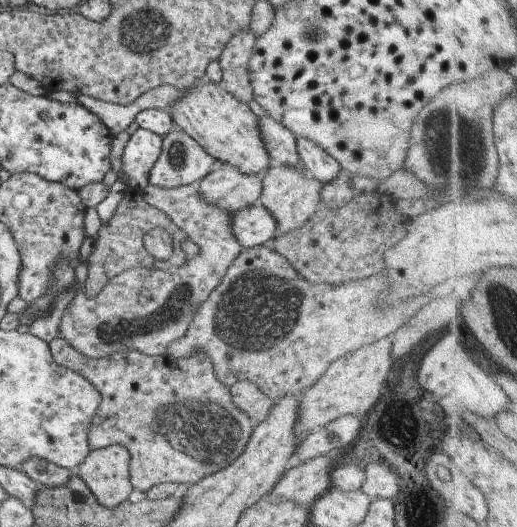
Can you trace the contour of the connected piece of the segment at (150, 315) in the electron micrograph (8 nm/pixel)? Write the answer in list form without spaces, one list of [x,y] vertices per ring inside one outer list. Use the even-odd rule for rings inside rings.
[[[147,183],[143,188],[143,192],[144,201],[149,203],[152,207],[163,211],[164,214],[166,214],[166,216],[168,216],[168,218],[170,218],[170,220],[178,228],[186,233],[187,239],[190,239],[190,241],[197,245],[199,253],[196,255],[196,257],[192,258],[191,260],[187,259],[185,263],[183,263],[181,266],[175,267],[173,270],[156,270],[144,266],[132,266],[128,271],[115,275],[112,279],[106,281],[104,283],[104,287],[93,298],[86,297],[82,289],[79,288],[72,301],[64,308],[64,311],[62,312],[59,323],[59,334],[61,335],[60,338],[66,340],[74,349],[77,349],[80,353],[83,353],[87,358],[106,357],[111,353],[119,352],[120,350],[138,350],[139,352],[149,356],[165,355],[167,351],[167,345],[170,342],[173,342],[175,339],[178,339],[181,335],[184,335],[188,324],[191,322],[194,314],[198,311],[200,304],[203,301],[206,301],[206,298],[208,295],[210,295],[210,292],[216,287],[216,285],[218,285],[220,279],[222,279],[226,268],[231,264],[231,261],[239,254],[242,249],[241,245],[234,239],[234,236],[231,235],[229,228],[229,217],[234,212],[223,212],[222,210],[211,206],[208,201],[202,201],[200,198],[198,198],[196,184],[190,183],[177,188],[161,188]]]

